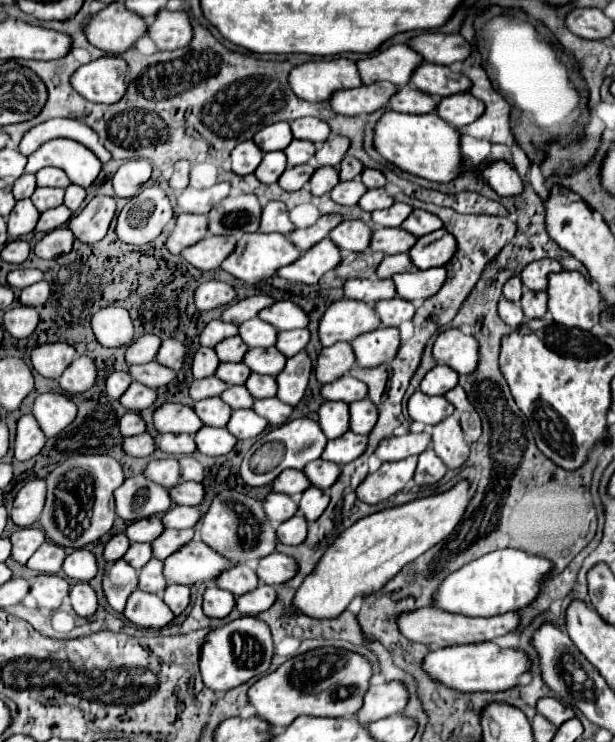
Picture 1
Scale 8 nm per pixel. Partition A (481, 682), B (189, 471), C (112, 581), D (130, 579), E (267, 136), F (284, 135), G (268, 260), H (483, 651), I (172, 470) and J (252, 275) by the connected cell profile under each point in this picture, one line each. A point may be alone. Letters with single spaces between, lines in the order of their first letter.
A H
B
C D
E F
G J
I

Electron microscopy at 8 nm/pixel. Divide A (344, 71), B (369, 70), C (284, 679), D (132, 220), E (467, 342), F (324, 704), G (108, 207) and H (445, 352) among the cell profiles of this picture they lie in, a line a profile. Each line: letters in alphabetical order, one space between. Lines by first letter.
A
B
C F
D
E H
G

